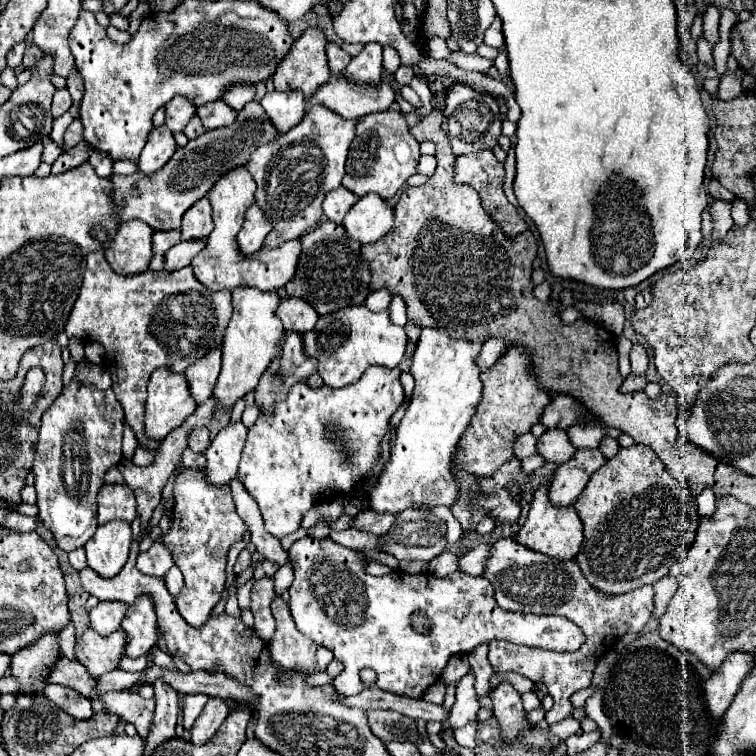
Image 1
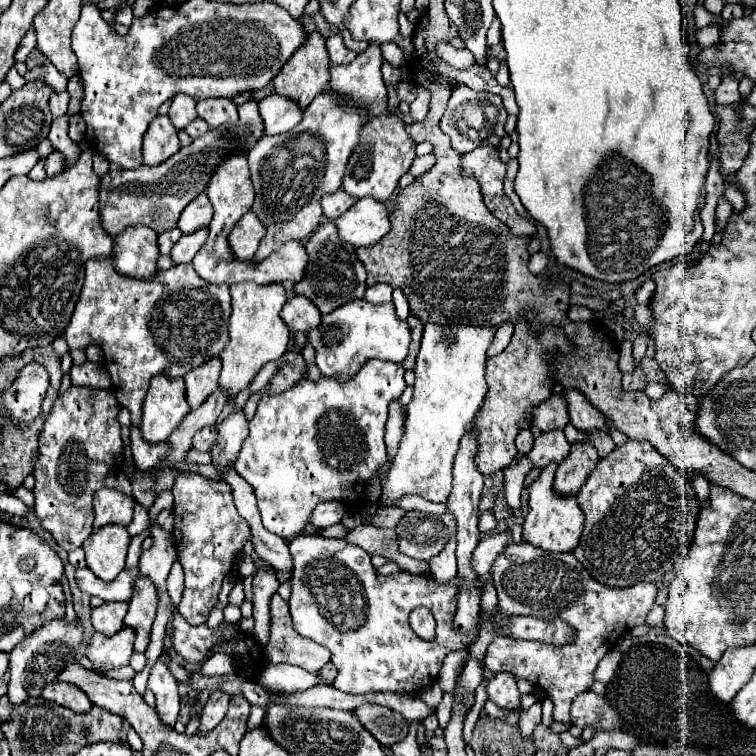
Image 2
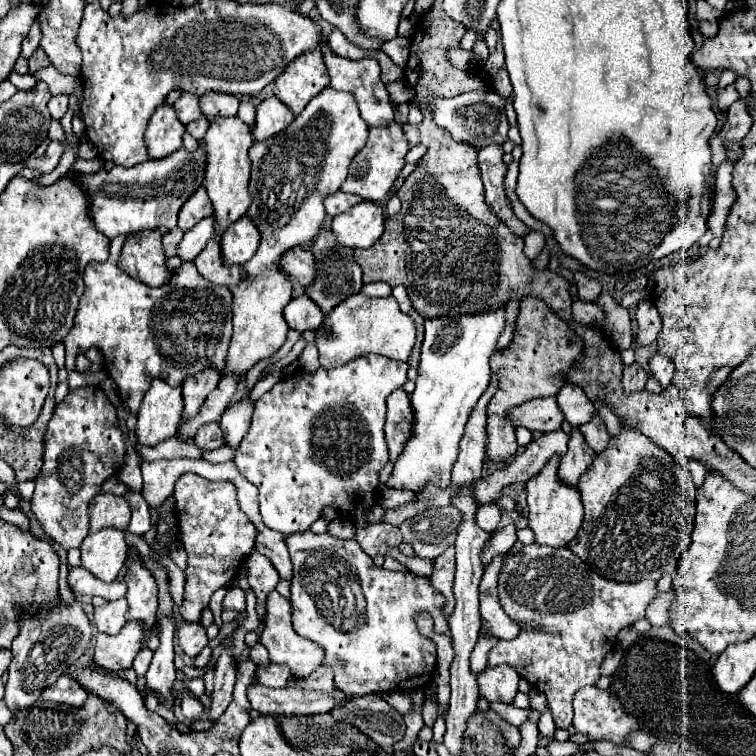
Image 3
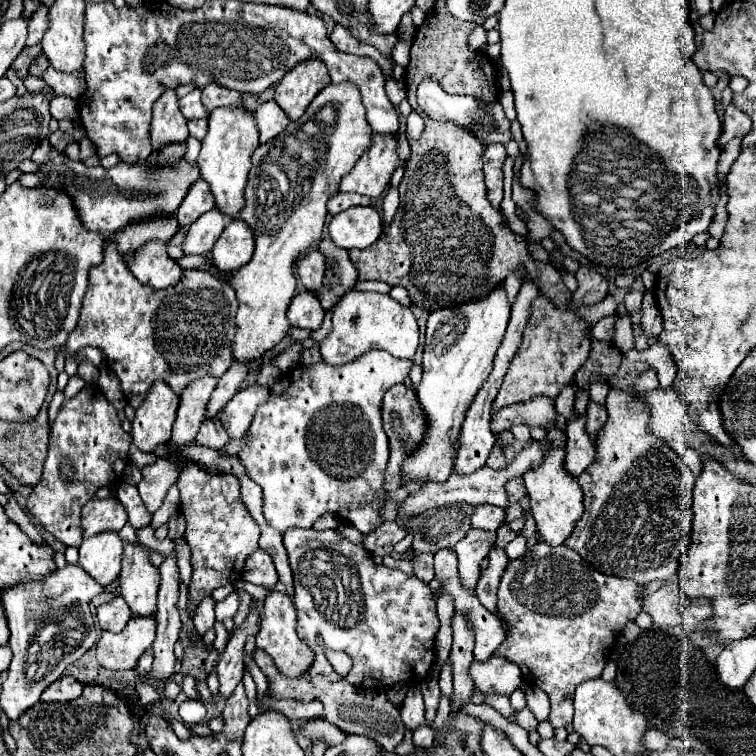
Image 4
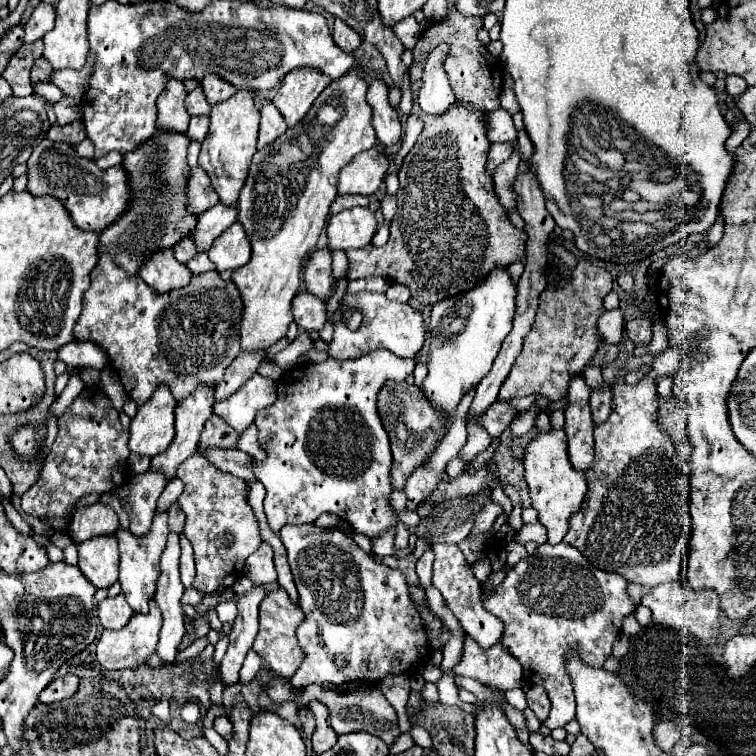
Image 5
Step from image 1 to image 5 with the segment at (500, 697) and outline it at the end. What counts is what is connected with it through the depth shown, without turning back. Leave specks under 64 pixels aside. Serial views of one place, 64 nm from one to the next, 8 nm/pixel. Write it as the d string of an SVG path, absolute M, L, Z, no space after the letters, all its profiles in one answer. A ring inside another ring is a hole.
M472 636L464 638L464 656L452 668L452 674L470 676L484 686L492 686L498 690L510 690L520 686L522 668L518 660L508 654L504 644L496 644L494 648L480 648Z

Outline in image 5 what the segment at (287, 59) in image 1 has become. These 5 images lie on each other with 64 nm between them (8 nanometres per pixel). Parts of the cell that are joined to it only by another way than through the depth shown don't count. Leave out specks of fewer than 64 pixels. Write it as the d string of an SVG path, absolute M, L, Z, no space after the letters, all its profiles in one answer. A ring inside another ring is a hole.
M298 68L288 72L272 100L280 114L284 116L288 128L300 124L300 120L308 114L310 106L328 84L330 76L314 68Z

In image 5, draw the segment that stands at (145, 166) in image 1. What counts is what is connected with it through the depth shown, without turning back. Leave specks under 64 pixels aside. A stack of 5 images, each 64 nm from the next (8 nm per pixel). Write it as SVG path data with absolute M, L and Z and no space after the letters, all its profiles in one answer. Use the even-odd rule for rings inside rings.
M168 80L164 92L158 96L158 122L156 128L166 128L174 132L186 132L190 114L184 108L184 98L188 96L184 80Z

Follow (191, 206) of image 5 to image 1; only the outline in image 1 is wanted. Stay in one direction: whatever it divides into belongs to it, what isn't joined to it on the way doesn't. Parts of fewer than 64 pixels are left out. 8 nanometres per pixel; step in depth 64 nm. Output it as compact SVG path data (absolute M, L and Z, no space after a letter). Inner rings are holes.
M208 198L192 204L192 208L182 216L180 230L184 240L206 238L212 232L212 206Z

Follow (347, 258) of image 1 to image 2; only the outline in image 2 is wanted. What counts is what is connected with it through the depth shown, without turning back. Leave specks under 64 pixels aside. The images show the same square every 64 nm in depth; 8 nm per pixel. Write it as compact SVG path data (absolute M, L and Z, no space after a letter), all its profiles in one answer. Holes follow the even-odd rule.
M334 222L322 224L310 236L310 240L306 242L306 250L308 250L308 256L310 256L310 264L308 264L304 280L294 286L296 294L302 294L302 296L310 298L322 314L328 314L334 308L364 296L366 270L364 270L362 262L356 258L356 248L338 238Z

